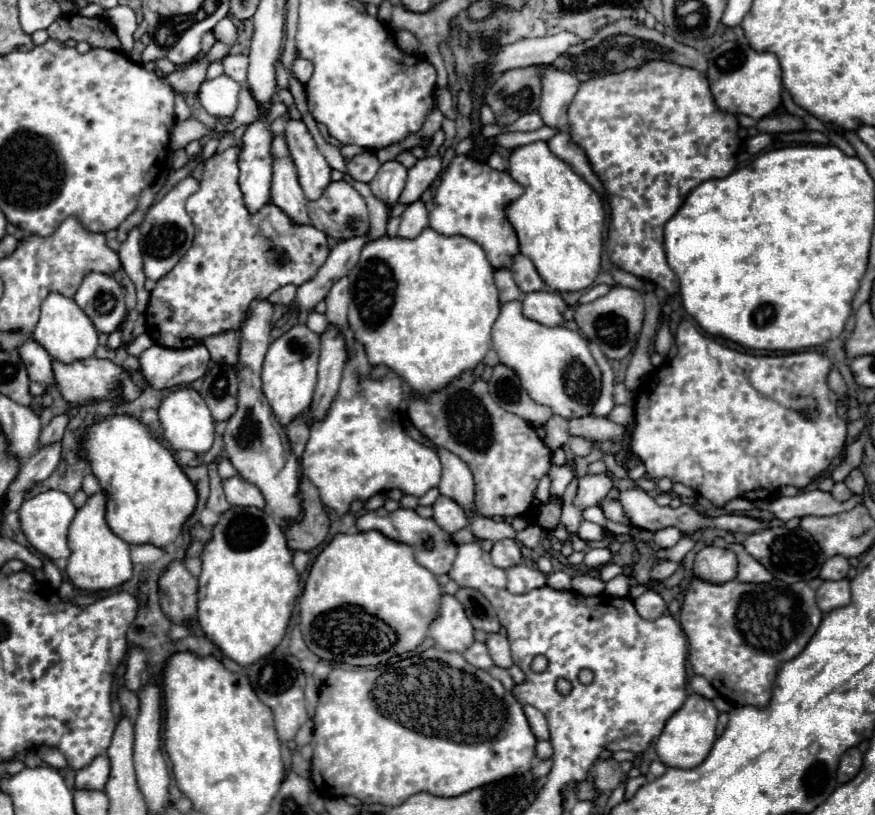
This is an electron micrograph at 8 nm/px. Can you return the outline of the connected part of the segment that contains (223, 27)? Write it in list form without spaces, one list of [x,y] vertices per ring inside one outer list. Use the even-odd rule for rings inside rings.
[[[232,18],[220,20],[220,24],[216,24],[216,28],[214,28],[214,36],[216,36],[216,40],[220,40],[220,42],[234,44],[234,42],[238,40],[238,28],[234,26]]]

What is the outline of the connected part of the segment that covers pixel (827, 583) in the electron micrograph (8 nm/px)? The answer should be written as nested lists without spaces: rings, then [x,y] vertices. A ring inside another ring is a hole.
[[[824,580],[816,590],[818,608],[828,614],[834,608],[842,608],[850,604],[850,582],[848,580]]]

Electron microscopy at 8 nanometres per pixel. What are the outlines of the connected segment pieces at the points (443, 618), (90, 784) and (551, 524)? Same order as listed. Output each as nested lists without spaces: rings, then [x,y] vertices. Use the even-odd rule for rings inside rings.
[[[442,596],[440,616],[432,622],[430,638],[436,640],[440,650],[460,654],[464,654],[474,644],[474,628],[454,596]]]
[[[98,756],[92,764],[88,764],[86,768],[78,770],[76,772],[76,778],[74,778],[74,786],[76,790],[102,790],[106,780],[108,780],[108,756]]]
[[[548,502],[546,506],[542,506],[542,508],[540,508],[538,524],[540,524],[542,528],[548,528],[548,530],[556,528],[556,526],[558,526],[558,518],[560,518],[560,510],[562,510],[562,506],[560,506],[560,504]]]

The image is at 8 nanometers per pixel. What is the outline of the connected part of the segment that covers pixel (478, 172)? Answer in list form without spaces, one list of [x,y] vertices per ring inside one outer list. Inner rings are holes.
[[[456,156],[448,170],[444,170],[430,212],[430,228],[444,236],[464,236],[480,244],[490,260],[498,268],[510,268],[512,258],[518,254],[518,238],[512,224],[506,218],[506,206],[522,194],[520,184],[504,170],[498,172],[488,164],[476,162],[468,156]]]

